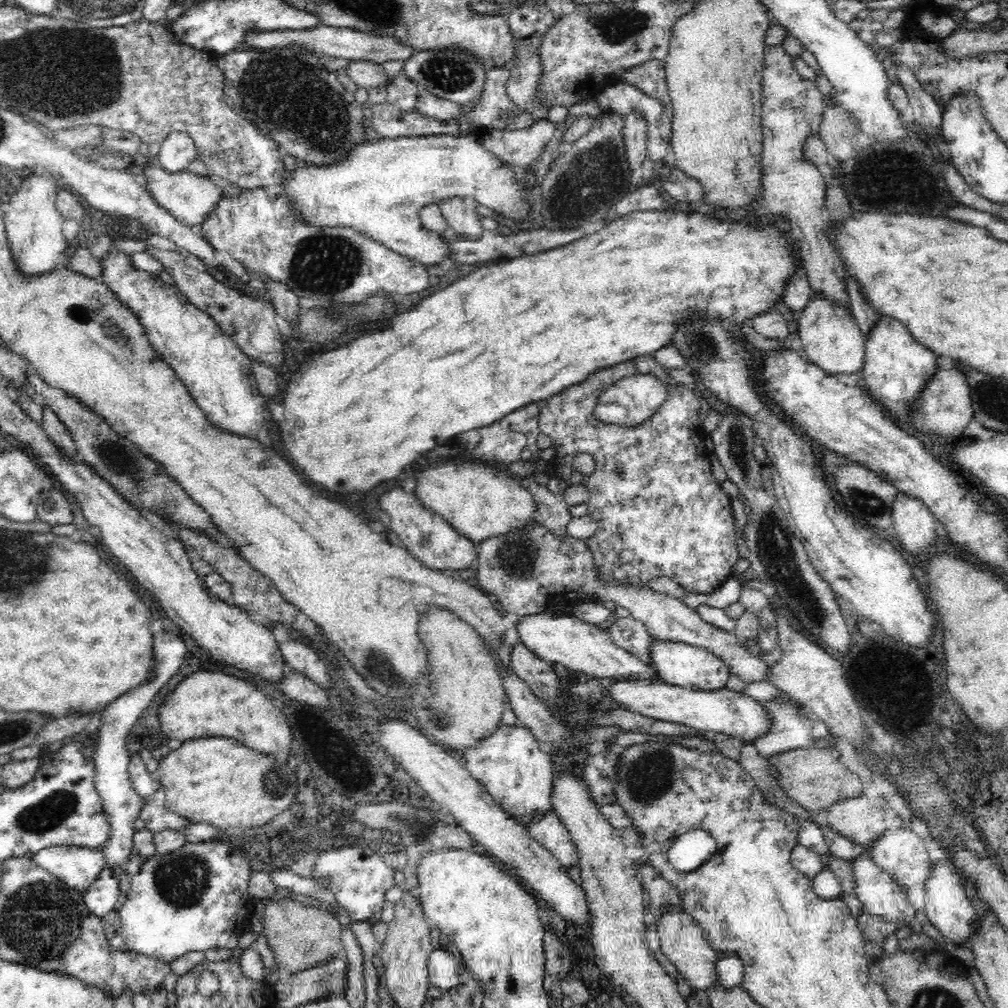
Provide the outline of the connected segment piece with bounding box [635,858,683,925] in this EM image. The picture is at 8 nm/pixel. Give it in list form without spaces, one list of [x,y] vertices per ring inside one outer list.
[[[643,858],[636,861],[636,870],[641,879],[643,889],[648,892],[648,906],[646,906],[646,922],[652,925],[658,921],[662,914],[661,908],[672,903],[676,909],[682,909],[681,898],[678,892],[664,880],[656,869],[652,868]]]

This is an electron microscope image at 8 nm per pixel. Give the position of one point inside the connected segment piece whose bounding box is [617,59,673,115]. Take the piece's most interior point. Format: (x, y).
(649, 77)

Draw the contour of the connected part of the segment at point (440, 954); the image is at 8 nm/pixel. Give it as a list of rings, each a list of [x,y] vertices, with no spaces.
[[[438,947],[433,949],[427,960],[430,986],[447,990],[460,985],[461,962],[452,953]]]

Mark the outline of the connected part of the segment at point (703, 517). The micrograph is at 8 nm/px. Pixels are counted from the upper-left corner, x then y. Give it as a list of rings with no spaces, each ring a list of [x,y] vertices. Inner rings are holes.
[[[654,354],[646,355],[644,357],[634,358],[631,361],[624,361],[614,366],[604,367],[602,370],[589,374],[588,378],[585,378],[582,382],[568,386],[568,388],[561,390],[558,394],[553,394],[550,398],[547,398],[546,406],[543,406],[540,410],[539,416],[539,428],[542,430],[542,435],[550,436],[552,442],[554,442],[554,448],[558,452],[558,458],[554,460],[553,472],[557,477],[558,486],[583,484],[589,488],[589,499],[587,502],[587,515],[592,517],[596,521],[596,534],[592,534],[592,538],[586,540],[587,545],[590,547],[596,565],[598,565],[600,573],[603,574],[603,578],[607,581],[615,581],[616,583],[623,583],[635,586],[648,586],[650,587],[650,581],[654,578],[668,577],[672,581],[679,584],[686,592],[689,593],[708,593],[714,592],[718,586],[722,586],[728,578],[735,576],[732,571],[736,562],[741,558],[738,554],[738,542],[736,542],[736,520],[734,519],[734,512],[732,511],[732,499],[728,497],[728,494],[724,492],[720,483],[718,483],[712,475],[712,466],[710,465],[710,456],[713,451],[706,447],[704,438],[706,433],[702,430],[702,420],[700,420],[700,400],[694,394],[692,389],[683,387],[673,377],[669,375],[669,369],[664,366],[658,366],[654,360]],[[650,374],[659,378],[667,386],[667,398],[661,403],[660,408],[654,411],[649,418],[646,418],[644,422],[632,426],[624,427],[619,424],[603,422],[602,419],[598,419],[594,415],[595,406],[598,404],[599,396],[612,385],[616,384],[621,378],[629,377],[632,375]],[[586,452],[592,455],[595,462],[594,470],[590,476],[582,476],[580,473],[574,472],[574,456],[576,454],[582,454]]]

